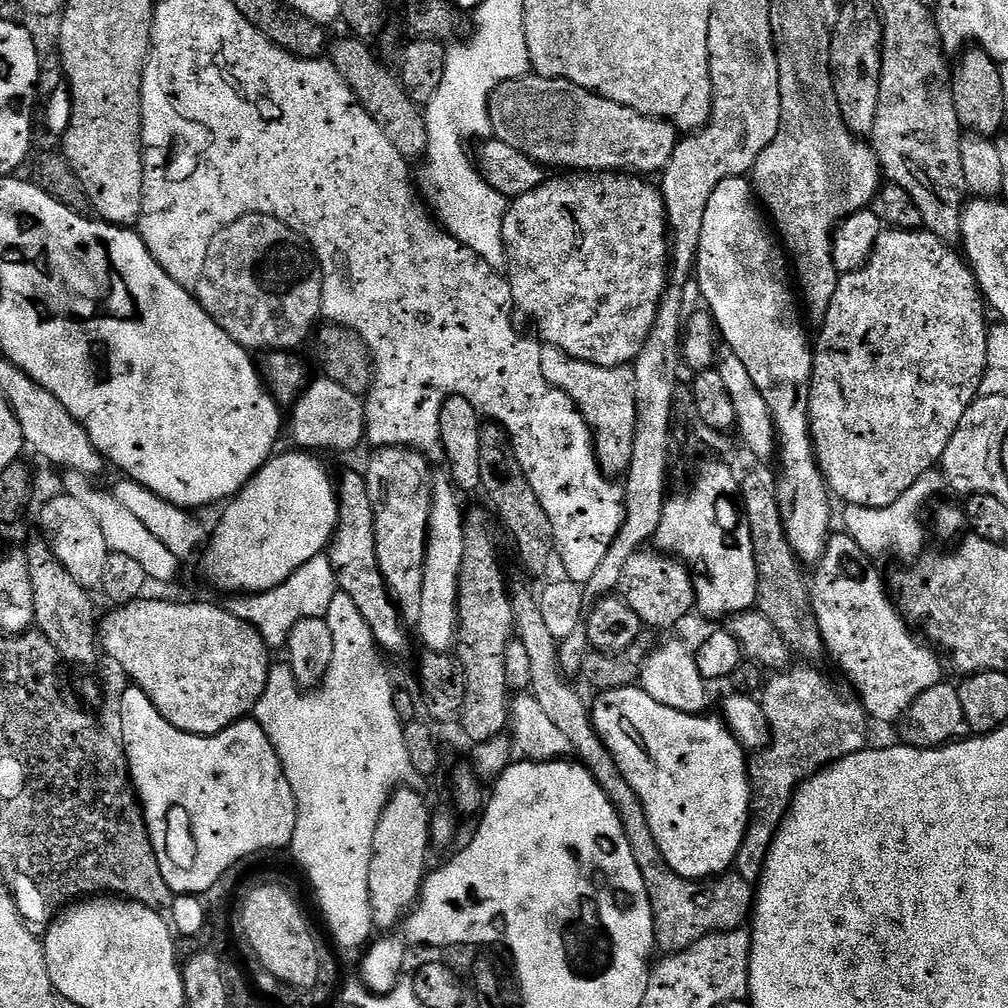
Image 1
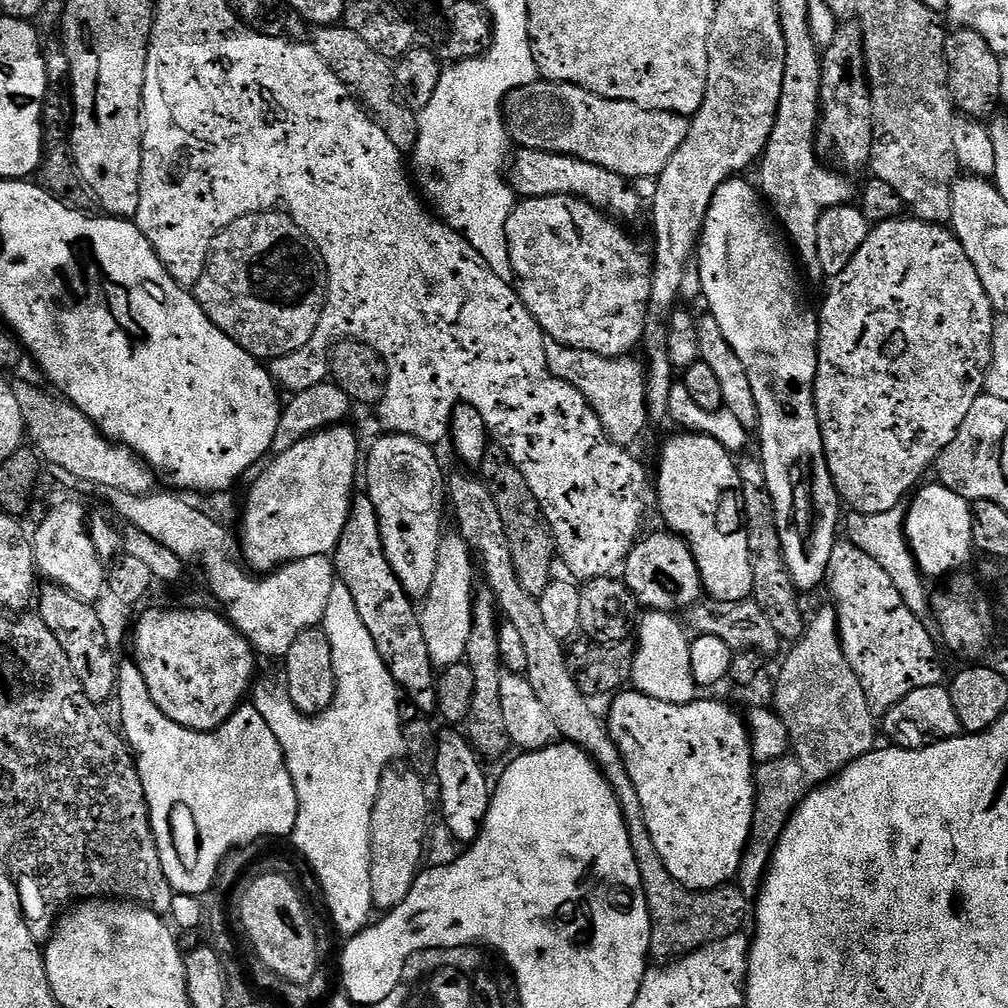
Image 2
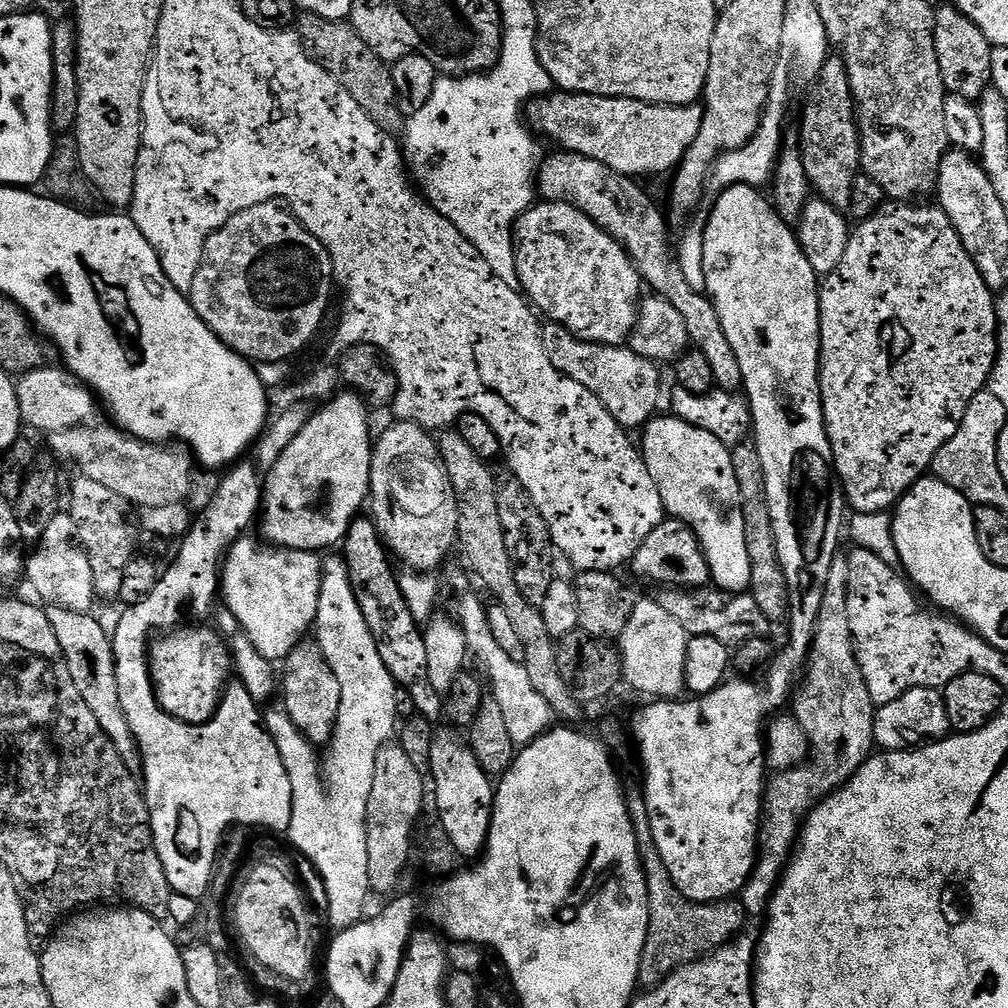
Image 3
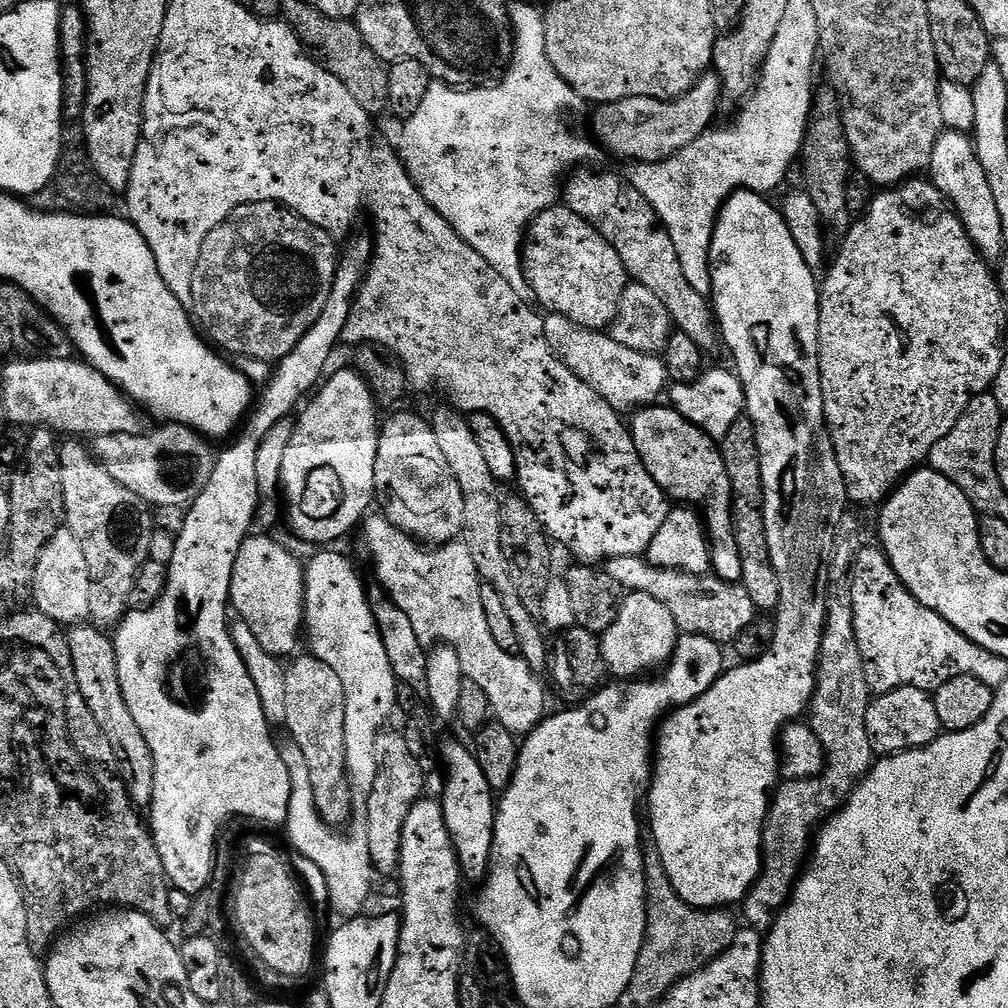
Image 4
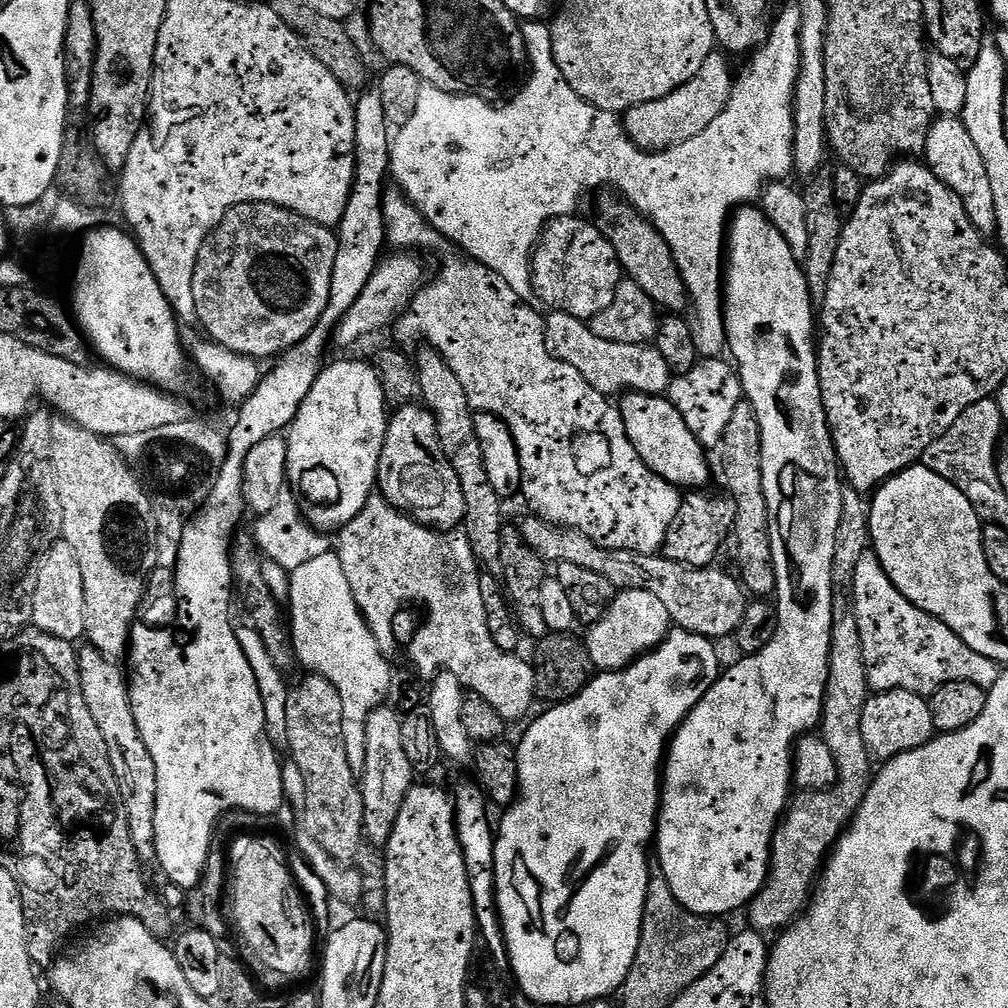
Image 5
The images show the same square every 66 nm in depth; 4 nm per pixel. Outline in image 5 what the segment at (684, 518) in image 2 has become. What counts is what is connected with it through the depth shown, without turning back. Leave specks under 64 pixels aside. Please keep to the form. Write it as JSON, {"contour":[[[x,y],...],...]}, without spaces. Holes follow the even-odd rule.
{"contour":[[[630,392],[619,401],[620,417],[626,426],[626,438],[638,450],[638,458],[658,478],[681,490],[704,490],[709,486],[712,472],[708,469],[705,445],[692,433],[689,417],[684,417],[663,395],[647,392]]]}

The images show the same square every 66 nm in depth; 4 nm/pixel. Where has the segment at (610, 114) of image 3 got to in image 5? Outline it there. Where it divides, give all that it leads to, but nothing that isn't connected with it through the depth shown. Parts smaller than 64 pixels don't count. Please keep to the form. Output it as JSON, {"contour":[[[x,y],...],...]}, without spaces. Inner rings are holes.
{"contour":[[[713,50],[706,58],[702,70],[690,82],[678,86],[678,90],[666,98],[639,104],[623,113],[622,123],[631,140],[647,152],[660,152],[702,134],[702,130],[706,130],[706,126],[710,126],[710,122],[714,122],[714,118],[726,110],[732,97],[734,71],[727,59],[729,57],[723,51]]]}

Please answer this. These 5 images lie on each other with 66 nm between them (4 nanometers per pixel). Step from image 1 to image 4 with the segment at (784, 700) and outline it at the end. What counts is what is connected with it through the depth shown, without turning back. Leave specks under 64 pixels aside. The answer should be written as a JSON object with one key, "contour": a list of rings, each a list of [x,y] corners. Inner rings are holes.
{"contour":[[[852,514],[845,515],[826,565],[826,622],[820,665],[816,667],[816,689],[810,705],[810,723],[814,734],[818,734],[818,742],[822,742],[826,763],[819,776],[812,780],[783,781],[770,797],[760,847],[760,873],[742,901],[743,923],[761,934],[767,933],[776,915],[791,900],[818,829],[829,816],[844,807],[874,763],[870,734],[866,734],[866,710],[870,703],[868,679],[862,650],[858,650],[858,634],[854,634],[852,563],[861,547],[860,524]]]}

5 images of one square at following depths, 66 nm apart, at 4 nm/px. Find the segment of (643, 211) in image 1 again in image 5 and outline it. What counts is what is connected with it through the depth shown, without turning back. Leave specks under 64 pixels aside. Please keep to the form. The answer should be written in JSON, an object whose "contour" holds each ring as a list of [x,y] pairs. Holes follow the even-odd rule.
{"contour":[[[576,214],[559,216],[557,220],[550,220],[540,233],[539,245],[532,253],[532,285],[541,305],[549,304],[549,309],[590,322],[614,302],[622,269],[612,242],[591,219],[579,220],[578,217]]]}

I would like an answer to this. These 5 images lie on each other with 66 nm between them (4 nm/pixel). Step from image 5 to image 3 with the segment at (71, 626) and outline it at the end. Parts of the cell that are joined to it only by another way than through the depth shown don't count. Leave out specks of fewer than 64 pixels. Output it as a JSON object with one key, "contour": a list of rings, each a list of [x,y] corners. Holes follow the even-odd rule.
{"contour":[[[57,514],[50,526],[46,526],[35,548],[36,553],[33,556],[31,553],[26,560],[26,580],[32,583],[33,590],[41,596],[39,599],[54,608],[91,613],[92,603],[98,600],[94,570],[90,570],[90,558],[80,547],[72,515]]]}

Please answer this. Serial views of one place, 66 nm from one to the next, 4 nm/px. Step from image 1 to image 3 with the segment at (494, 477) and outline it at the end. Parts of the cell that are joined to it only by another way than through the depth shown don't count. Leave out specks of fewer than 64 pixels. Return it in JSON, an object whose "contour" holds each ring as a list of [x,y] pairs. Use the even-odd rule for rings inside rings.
{"contour":[[[507,470],[501,472],[502,474],[499,473],[496,476],[498,518],[502,518],[502,534],[506,534],[506,550],[510,554],[510,566],[514,570],[514,582],[518,582],[518,590],[522,590],[522,598],[526,598],[528,602],[539,609],[542,602],[546,602],[546,593],[550,591],[554,579],[554,573],[552,573],[554,545],[550,526],[546,526],[546,518],[542,518],[538,506],[534,506],[534,498],[530,498],[530,494],[526,494],[526,486],[522,486],[522,482],[518,482],[511,472]]]}

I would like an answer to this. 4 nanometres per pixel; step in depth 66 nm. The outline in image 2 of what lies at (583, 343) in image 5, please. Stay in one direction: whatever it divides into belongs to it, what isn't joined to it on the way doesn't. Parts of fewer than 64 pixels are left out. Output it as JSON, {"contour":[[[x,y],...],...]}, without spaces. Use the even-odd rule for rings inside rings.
{"contour":[[[545,339],[546,366],[554,378],[562,378],[574,390],[586,398],[586,402],[598,414],[606,434],[615,444],[632,446],[632,443],[650,424],[648,403],[646,402],[646,382],[648,374],[643,363],[640,364],[631,355],[603,356],[590,354],[590,350],[578,350],[574,346],[566,346],[557,340]]]}

